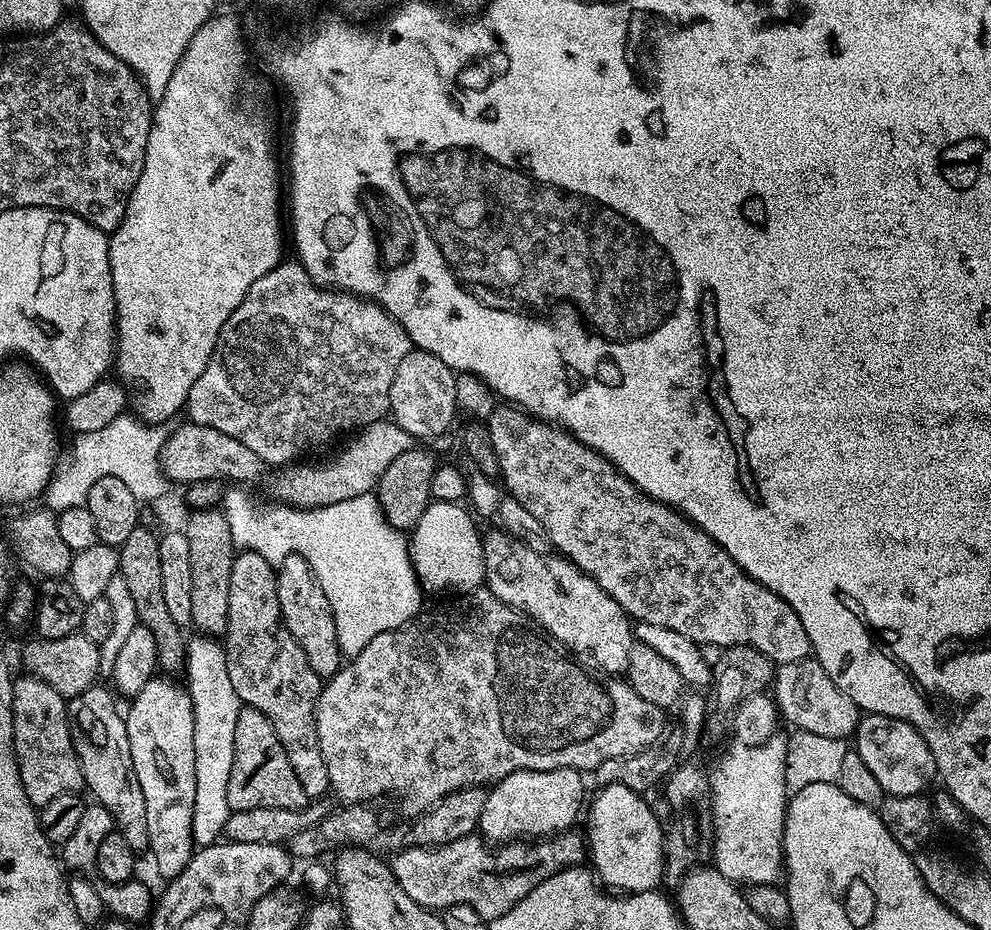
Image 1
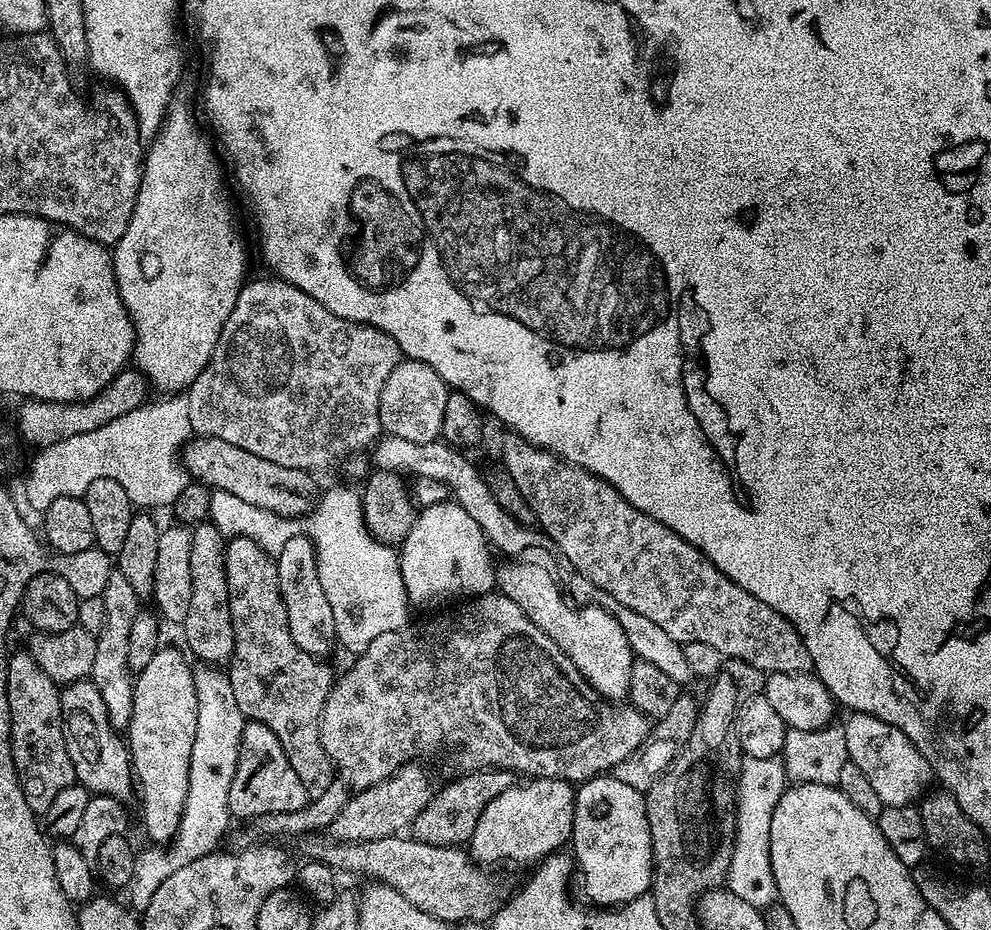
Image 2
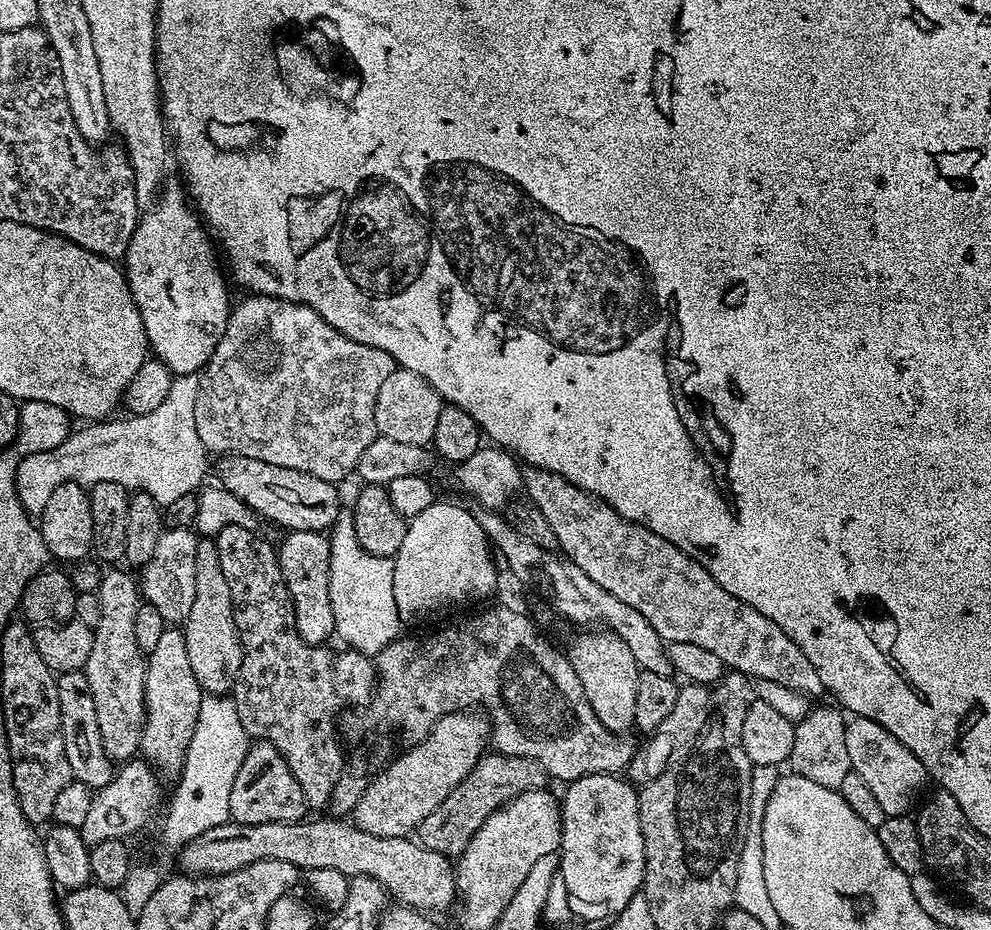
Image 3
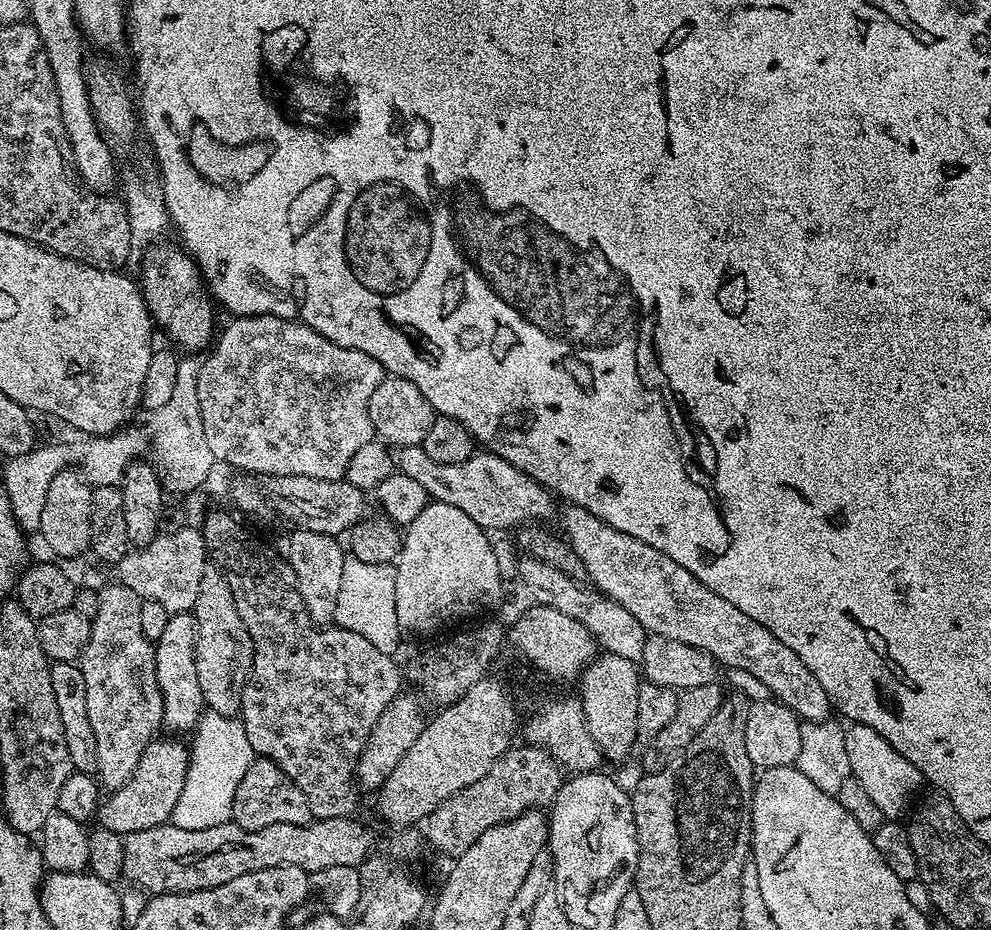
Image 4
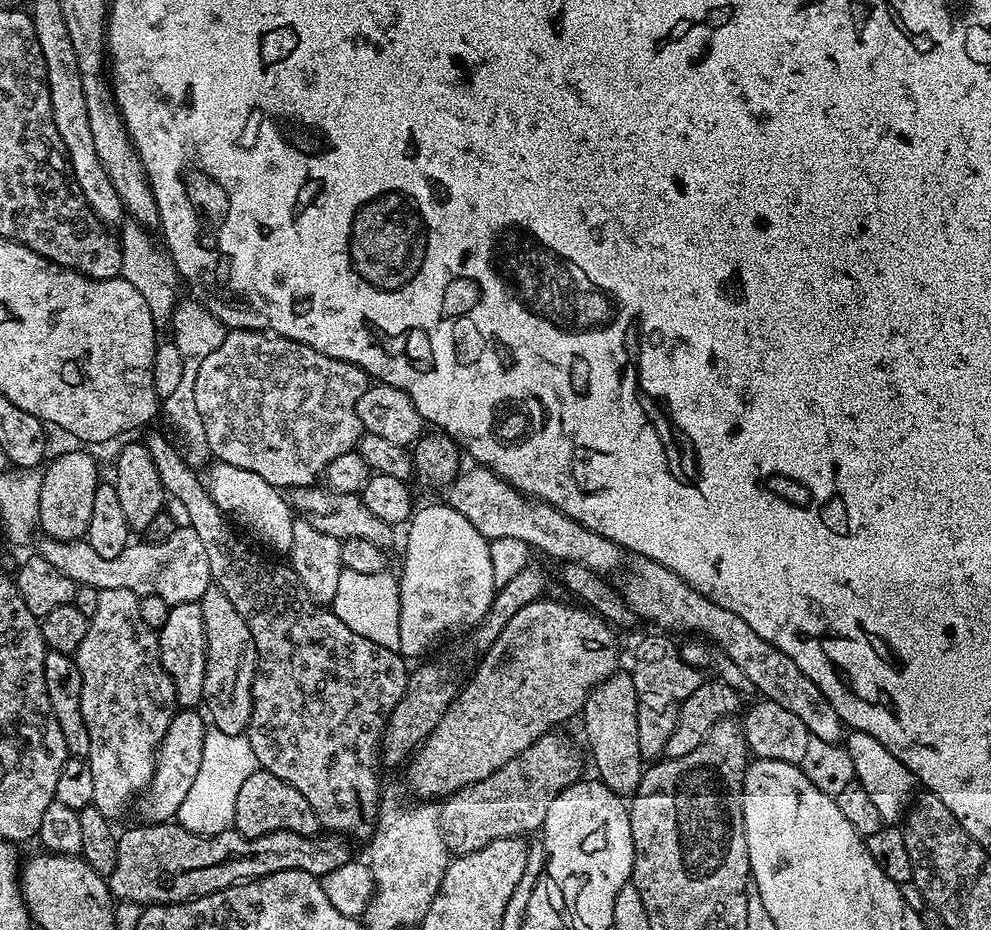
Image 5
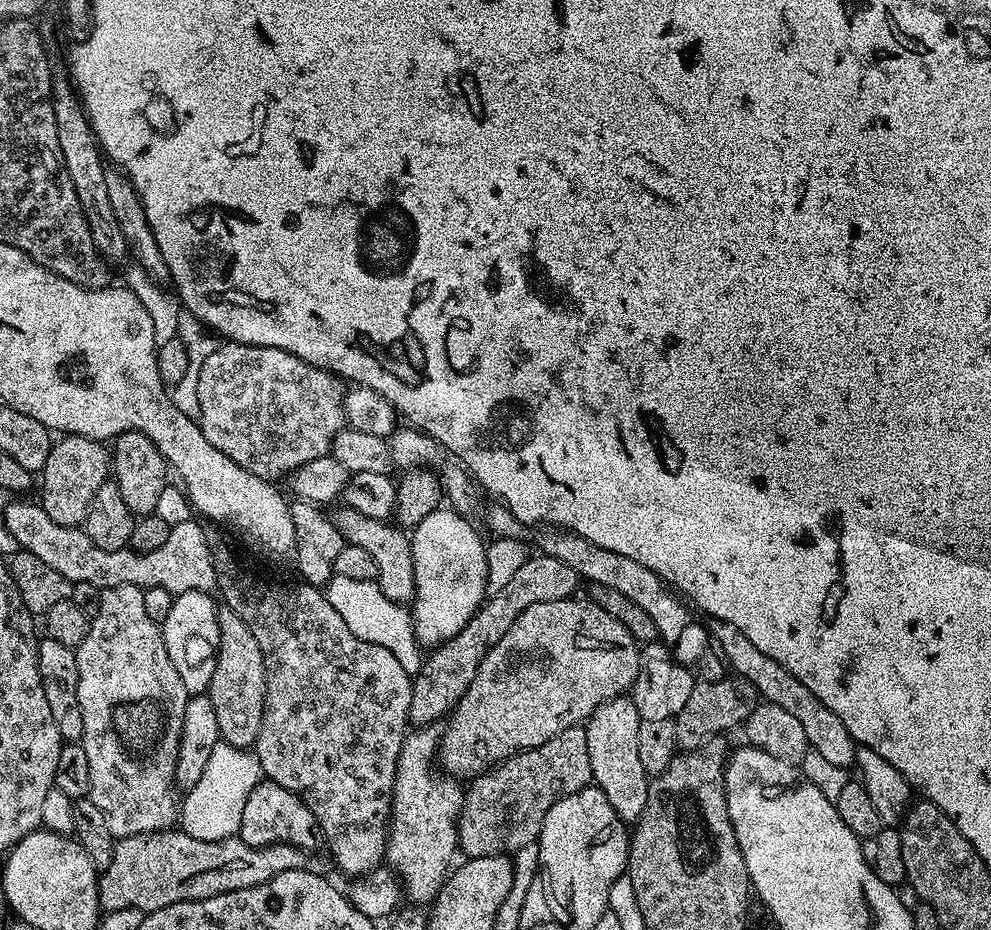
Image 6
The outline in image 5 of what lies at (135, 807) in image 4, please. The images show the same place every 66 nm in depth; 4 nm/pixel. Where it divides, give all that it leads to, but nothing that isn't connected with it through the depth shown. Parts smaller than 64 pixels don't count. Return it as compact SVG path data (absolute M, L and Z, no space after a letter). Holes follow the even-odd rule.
M180 710L172 717L164 741L156 752L156 769L152 781L138 800L141 821L150 824L171 821L178 806L182 806L186 794L190 794L190 786L194 786L194 778L198 778L198 766L202 766L202 742L206 731L205 717L200 717L198 713L196 710Z

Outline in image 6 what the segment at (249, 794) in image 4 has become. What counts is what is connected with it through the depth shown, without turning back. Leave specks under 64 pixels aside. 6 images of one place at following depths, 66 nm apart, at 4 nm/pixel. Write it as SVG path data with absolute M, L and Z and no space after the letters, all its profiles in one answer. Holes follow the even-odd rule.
M267 778L261 779L260 784L250 790L250 798L246 798L238 838L255 848L289 844L309 854L320 850L316 848L323 849L326 844L322 826L318 826L314 814L310 814L310 806L306 806L306 802L298 798L298 794L290 794L286 786L278 786Z

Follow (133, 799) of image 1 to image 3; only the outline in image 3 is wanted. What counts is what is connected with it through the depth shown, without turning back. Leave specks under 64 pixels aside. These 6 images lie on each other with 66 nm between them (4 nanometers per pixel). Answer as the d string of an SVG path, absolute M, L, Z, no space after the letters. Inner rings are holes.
M81 670L59 673L56 677L56 685L58 686L58 706L62 718L62 738L66 746L66 758L70 761L70 770L73 777L90 785L94 790L106 786L114 775L114 761L108 755L106 746L102 742L102 730L98 730L98 710L94 710L94 698L90 694L90 682L86 682L86 674Z

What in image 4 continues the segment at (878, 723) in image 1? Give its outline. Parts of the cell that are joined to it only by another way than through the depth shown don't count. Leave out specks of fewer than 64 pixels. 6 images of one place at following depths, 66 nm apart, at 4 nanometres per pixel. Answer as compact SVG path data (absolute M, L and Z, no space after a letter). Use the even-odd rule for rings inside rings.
M852 724L844 733L846 738L846 754L850 758L851 779L856 780L870 794L870 799L882 810L885 818L900 818L909 811L908 803L912 795L925 783L922 773L916 769L914 762L902 758L878 730L870 730L870 726Z

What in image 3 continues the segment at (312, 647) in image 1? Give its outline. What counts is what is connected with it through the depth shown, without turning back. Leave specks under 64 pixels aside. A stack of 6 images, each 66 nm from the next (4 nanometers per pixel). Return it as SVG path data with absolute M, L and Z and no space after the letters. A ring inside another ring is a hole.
M298 530L288 532L285 540L278 544L280 569L282 576L290 590L292 605L296 614L298 632L307 644L321 646L333 639L336 627L334 626L334 606L330 604L330 539L324 532Z

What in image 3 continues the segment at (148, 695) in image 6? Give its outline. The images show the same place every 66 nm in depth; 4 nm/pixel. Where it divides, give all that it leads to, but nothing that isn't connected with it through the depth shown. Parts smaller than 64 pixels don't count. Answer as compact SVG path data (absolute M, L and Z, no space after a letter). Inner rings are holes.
M112 566L100 580L95 589L102 602L102 618L98 618L98 626L94 629L94 646L90 650L90 658L84 663L82 671L86 674L86 682L90 682L90 694L94 698L94 710L98 710L98 730L102 730L102 742L108 755L116 762L127 762L140 752L140 739L144 729L144 691L146 690L146 656L138 646L138 638L134 638L134 617L138 614L142 603L142 593L135 575L123 572L120 566Z

